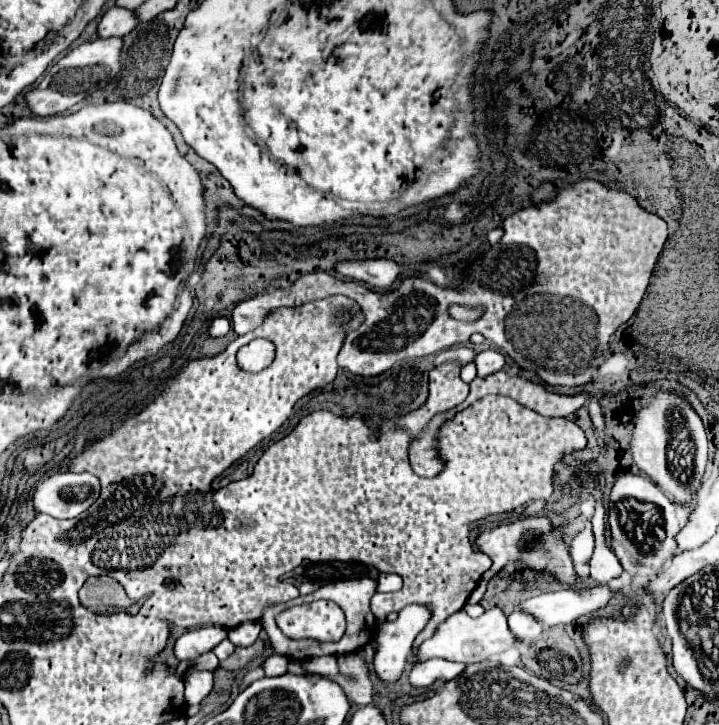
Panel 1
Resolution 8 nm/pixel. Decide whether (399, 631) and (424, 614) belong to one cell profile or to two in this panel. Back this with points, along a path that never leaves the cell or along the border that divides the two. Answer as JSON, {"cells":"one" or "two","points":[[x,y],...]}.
{"cells":"one","points":[[411,618]]}

